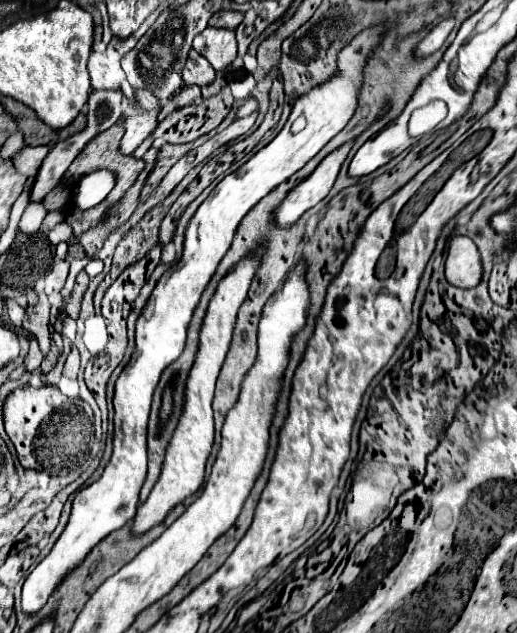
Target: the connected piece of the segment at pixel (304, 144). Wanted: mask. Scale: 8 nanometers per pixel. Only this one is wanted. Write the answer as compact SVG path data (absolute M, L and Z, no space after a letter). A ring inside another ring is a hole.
M377 24L373 28L365 28L359 32L339 54L337 54L337 72L325 80L323 84L315 86L311 92L297 98L291 116L283 130L259 152L255 152L243 166L235 172L225 176L213 192L203 200L203 204L193 214L183 242L183 256L159 278L155 284L147 304L137 318L135 330L135 352L129 364L119 374L114 388L114 433L113 456L105 466L99 480L81 488L75 494L73 510L67 528L55 542L53 550L39 562L39 566L29 574L23 584L21 606L25 614L37 612L53 592L53 588L77 566L83 562L87 552L103 540L113 530L121 528L129 520L135 518L139 490L145 482L147 474L147 420L151 398L157 388L157 382L163 370L181 356L185 346L185 332L187 324L193 316L193 308L197 306L207 282L211 280L217 264L225 256L229 248L229 240L245 216L249 208L253 208L263 196L267 196L277 184L287 180L299 168L307 164L335 134L339 134L351 116L357 110L359 92L363 86L363 68L375 48L381 44L381 36L385 36L385 26ZM297 118L305 118L305 128L301 132L293 132L291 126Z

